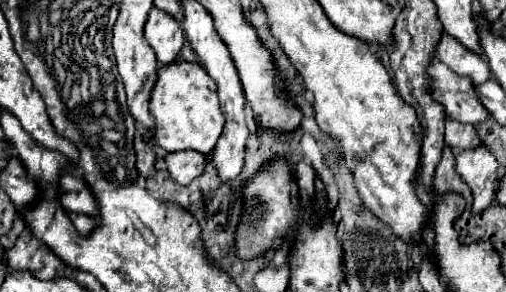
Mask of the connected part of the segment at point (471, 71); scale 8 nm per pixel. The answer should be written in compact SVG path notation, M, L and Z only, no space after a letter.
M448 33L442 35L440 47L436 47L436 59L448 65L458 75L466 75L474 85L480 85L490 79L490 69L484 59L470 53L462 43L452 39Z

